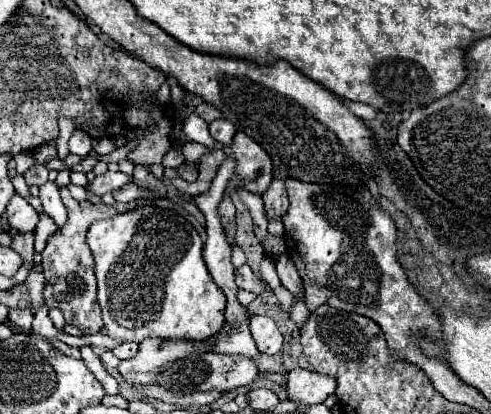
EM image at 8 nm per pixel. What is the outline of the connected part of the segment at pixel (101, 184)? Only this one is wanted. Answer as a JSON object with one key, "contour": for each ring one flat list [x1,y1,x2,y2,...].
{"contour":[[108,171,108,173,104,173,104,175,100,175,100,177,94,177,90,183,88,183,88,191,92,191,94,195,106,195,106,193,112,193,112,191,116,191,116,189,120,189,120,187,124,187,126,183,130,183,132,181,132,177,128,177,128,175,124,175,124,173,112,173,112,171]]}

